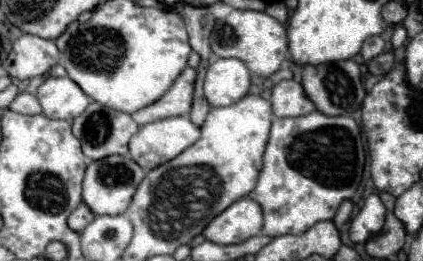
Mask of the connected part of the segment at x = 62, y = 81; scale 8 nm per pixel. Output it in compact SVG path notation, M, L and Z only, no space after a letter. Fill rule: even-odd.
M46 78L36 96L42 114L56 120L74 120L74 116L80 116L86 104L90 104L90 98L70 78Z

